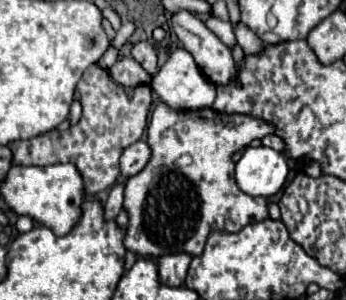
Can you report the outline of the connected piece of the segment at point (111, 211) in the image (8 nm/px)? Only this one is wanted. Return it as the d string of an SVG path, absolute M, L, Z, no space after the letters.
M116 183L108 195L108 201L104 203L104 217L110 221L110 219L116 219L116 215L120 213L122 209L122 197L124 197L124 183Z

